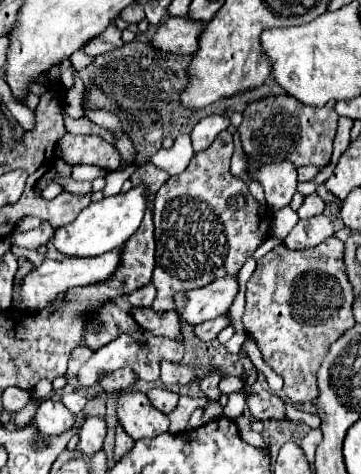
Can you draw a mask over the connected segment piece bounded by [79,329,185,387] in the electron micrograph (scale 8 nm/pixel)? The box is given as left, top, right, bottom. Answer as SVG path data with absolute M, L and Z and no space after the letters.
M141 329L143 341L137 341L133 333L121 333L117 339L113 339L111 343L103 345L101 349L97 349L93 353L93 357L83 365L83 369L79 371L79 381L81 385L89 387L89 385L97 385L97 375L101 373L109 373L121 367L129 367L133 369L133 373L145 381L155 381L159 379L159 367L161 361L171 361L171 363L181 363L183 355L185 355L185 339L171 339L171 337L157 337L145 329Z

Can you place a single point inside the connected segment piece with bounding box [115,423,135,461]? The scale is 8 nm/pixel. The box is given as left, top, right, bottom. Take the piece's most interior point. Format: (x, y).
(123, 443)

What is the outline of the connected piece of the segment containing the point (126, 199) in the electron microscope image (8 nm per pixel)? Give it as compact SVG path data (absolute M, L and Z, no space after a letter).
M133 185L127 193L117 193L113 197L103 197L101 201L91 203L73 223L55 229L55 247L69 257L97 257L115 247L121 247L139 229L147 211L147 199L149 187Z

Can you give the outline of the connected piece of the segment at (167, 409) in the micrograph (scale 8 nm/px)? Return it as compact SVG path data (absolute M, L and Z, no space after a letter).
M161 387L151 389L151 391L147 393L147 397L149 397L151 405L153 405L153 407L157 407L159 411L163 411L163 413L171 413L171 411L173 411L173 407L177 405L177 399L179 399L179 395L177 395L177 393L167 391L167 389L161 389Z

